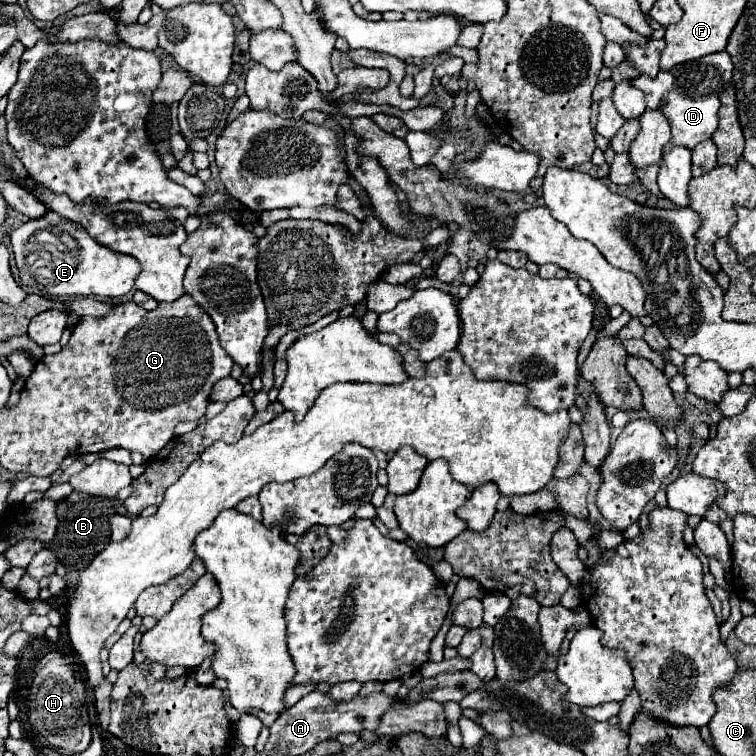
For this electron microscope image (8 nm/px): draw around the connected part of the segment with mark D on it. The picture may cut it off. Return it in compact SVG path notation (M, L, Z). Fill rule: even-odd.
M726 51L706 55L702 59L682 63L672 71L660 71L656 79L646 79L640 75L632 79L634 87L644 91L646 95L646 109L656 109L666 115L672 127L672 139L668 145L684 145L694 149L704 139L710 139L718 127L718 107L720 107L720 93L730 85L732 79L732 61Z

